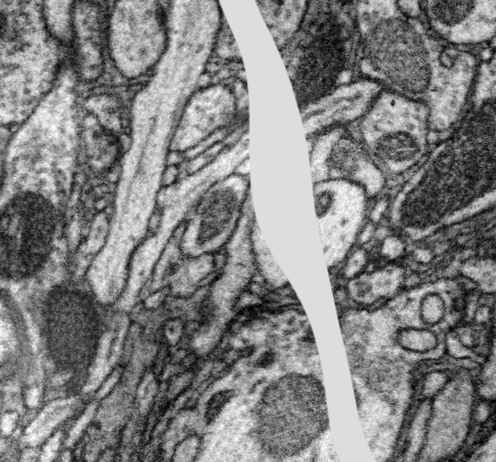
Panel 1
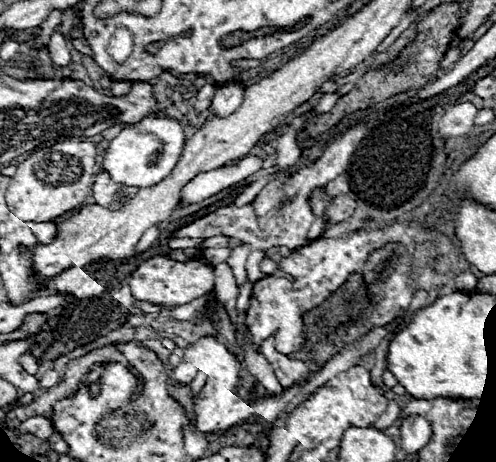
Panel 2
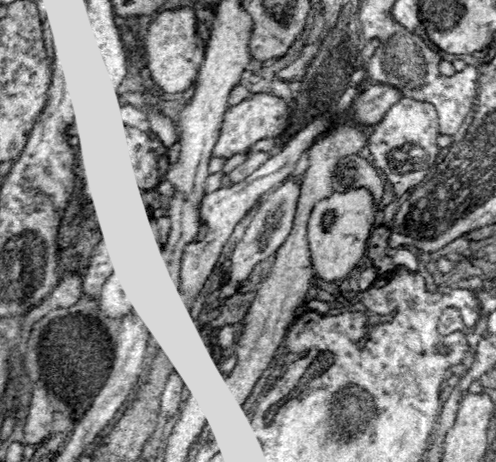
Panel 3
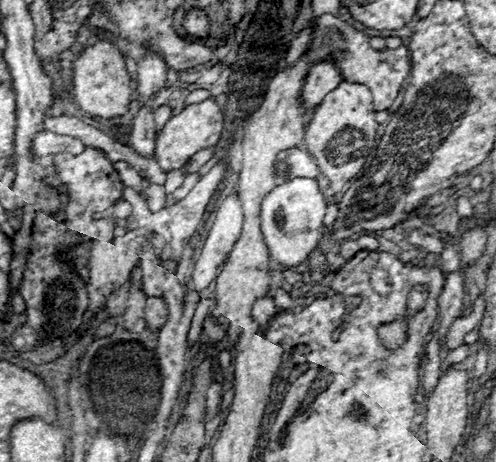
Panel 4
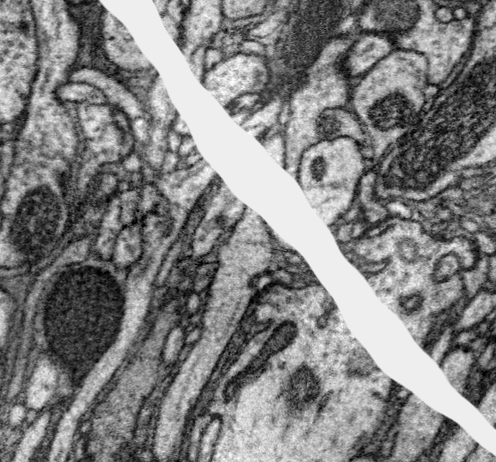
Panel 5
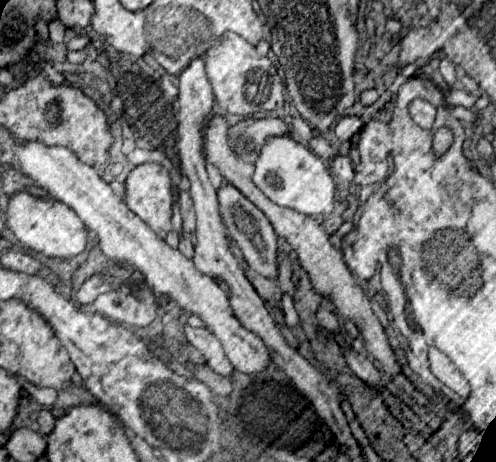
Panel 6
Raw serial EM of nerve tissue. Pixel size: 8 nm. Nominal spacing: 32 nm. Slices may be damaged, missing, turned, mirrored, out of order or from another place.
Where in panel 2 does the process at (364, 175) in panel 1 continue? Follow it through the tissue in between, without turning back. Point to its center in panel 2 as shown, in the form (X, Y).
(109, 194)

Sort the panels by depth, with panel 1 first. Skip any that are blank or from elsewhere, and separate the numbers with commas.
1, 6, 3, 5, 4, 2

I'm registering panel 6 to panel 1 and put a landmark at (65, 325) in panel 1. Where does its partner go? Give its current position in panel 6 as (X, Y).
(273, 417)

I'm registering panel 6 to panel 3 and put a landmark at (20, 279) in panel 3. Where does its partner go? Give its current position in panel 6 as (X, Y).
(183, 420)

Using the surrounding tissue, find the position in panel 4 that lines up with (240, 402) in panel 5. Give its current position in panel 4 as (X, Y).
(295, 445)

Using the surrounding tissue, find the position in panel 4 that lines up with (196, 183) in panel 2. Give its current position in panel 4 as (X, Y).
(232, 226)

